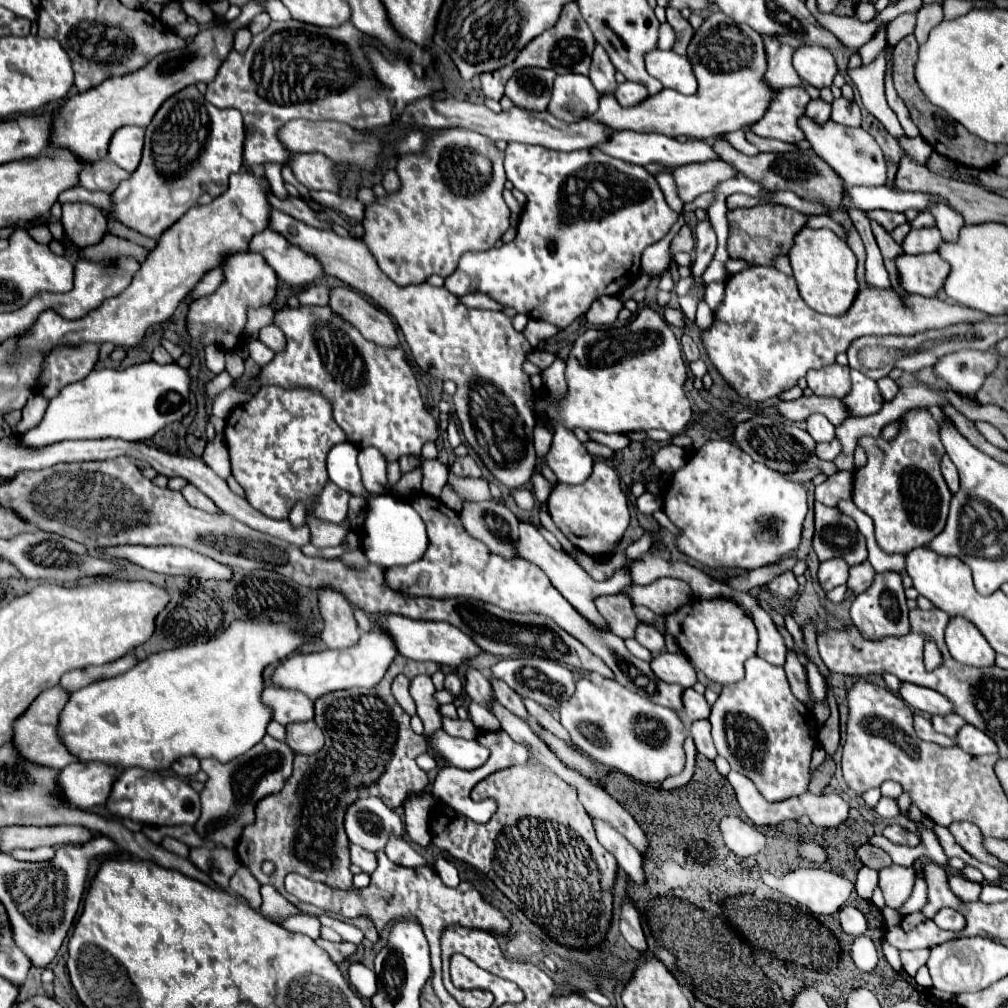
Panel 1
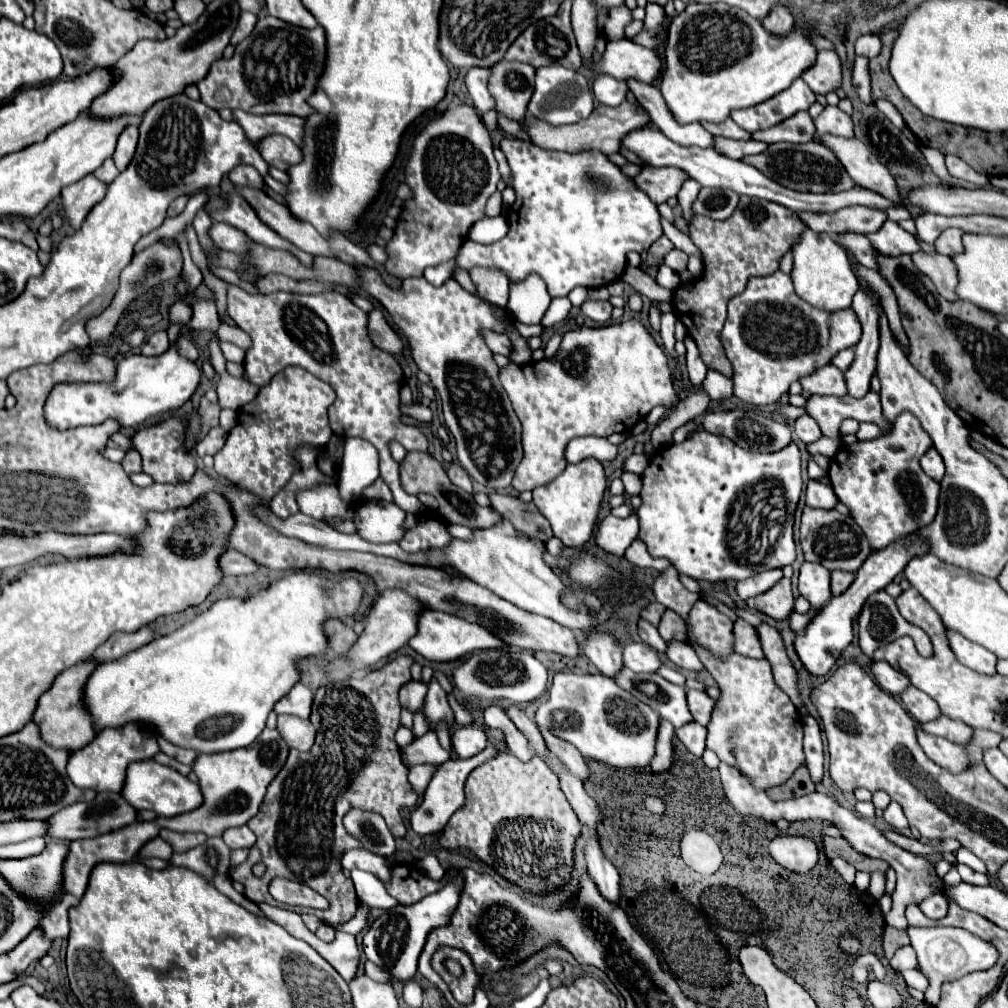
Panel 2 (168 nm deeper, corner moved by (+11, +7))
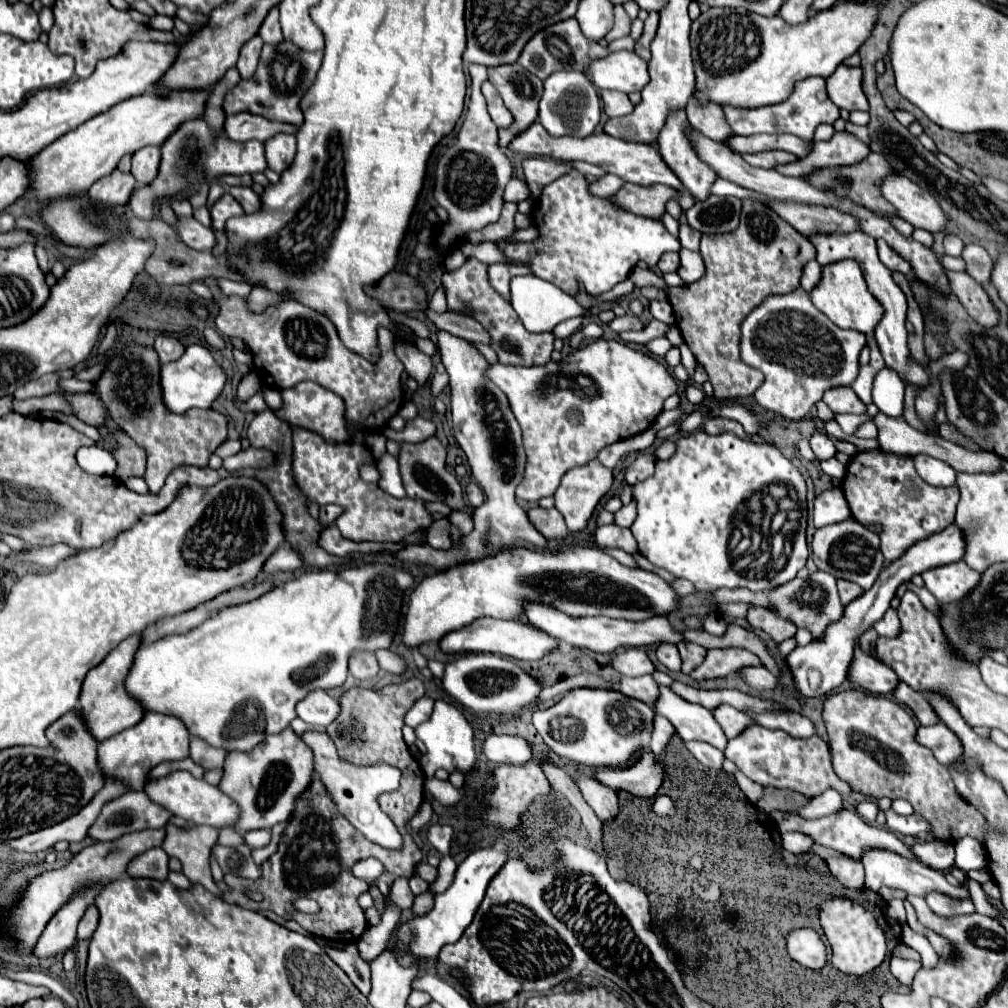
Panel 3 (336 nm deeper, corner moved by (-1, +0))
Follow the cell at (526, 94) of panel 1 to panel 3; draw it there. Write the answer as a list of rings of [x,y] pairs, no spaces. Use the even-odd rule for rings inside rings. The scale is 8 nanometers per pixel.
[[[518,63],[490,67],[488,77],[502,95],[508,111],[514,115],[514,127],[498,131],[502,147],[508,147],[510,139],[536,121],[538,101],[542,97],[542,81]]]

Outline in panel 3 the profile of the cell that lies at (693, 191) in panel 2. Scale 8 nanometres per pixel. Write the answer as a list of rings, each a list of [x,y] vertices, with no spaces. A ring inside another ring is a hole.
[[[674,111],[658,135],[658,151],[674,175],[678,175],[684,189],[694,197],[694,201],[706,201],[716,175],[696,157],[688,137],[684,135],[686,127],[686,113]]]

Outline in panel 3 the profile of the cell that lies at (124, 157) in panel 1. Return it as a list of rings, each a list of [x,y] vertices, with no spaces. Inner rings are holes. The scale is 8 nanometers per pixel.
[[[142,147],[132,155],[132,175],[138,185],[146,185],[154,179],[160,163],[160,149],[158,147]]]

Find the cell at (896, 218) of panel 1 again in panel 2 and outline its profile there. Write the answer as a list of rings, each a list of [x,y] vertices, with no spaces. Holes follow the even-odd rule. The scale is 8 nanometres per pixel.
[[[848,206],[836,212],[798,212],[798,218],[814,232],[828,236],[842,236],[846,232],[870,234],[878,230],[886,214],[868,206]]]

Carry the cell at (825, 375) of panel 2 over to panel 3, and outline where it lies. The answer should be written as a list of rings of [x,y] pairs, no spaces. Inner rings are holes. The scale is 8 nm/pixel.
[[[834,387],[826,391],[822,401],[834,411],[834,413],[864,413],[866,405],[850,391],[850,387]]]

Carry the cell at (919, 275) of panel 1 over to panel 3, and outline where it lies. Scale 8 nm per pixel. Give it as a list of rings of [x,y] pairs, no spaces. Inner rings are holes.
[[[946,271],[946,277],[950,279],[952,293],[976,323],[982,327],[994,327],[998,323],[998,313],[978,281],[974,281],[966,271]]]

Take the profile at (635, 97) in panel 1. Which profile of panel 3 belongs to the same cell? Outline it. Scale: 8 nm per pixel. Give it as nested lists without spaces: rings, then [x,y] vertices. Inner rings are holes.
[[[602,91],[600,97],[602,97],[602,103],[604,103],[604,113],[608,117],[622,117],[622,115],[628,115],[634,109],[632,101],[622,91]]]

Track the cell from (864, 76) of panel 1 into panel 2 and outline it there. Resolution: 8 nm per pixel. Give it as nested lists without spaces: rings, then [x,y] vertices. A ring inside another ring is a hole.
[[[858,56],[854,62],[854,86],[858,90],[858,96],[862,96],[862,100],[870,100],[870,78],[868,78],[868,58]]]

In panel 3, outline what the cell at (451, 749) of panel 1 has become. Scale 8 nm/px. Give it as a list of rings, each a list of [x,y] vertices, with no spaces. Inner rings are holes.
[[[490,733],[482,743],[480,751],[486,755],[488,761],[502,765],[522,765],[532,759],[532,749],[526,739],[512,737],[512,735],[496,735]]]

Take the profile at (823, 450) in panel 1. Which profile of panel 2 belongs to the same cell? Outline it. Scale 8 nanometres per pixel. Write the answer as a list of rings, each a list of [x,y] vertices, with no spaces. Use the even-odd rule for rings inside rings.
[[[698,428],[682,444],[672,444],[660,450],[642,472],[642,504],[636,510],[640,524],[638,538],[646,544],[650,556],[670,560],[682,576],[706,582],[748,580],[760,570],[784,568],[794,562],[794,511],[800,499],[800,490],[800,448],[796,444],[764,454],[740,448],[726,436],[710,434]],[[766,476],[782,480],[782,488],[786,488],[788,498],[786,511],[790,512],[790,516],[774,544],[774,552],[766,556],[766,564],[762,568],[742,568],[740,564],[734,564],[734,560],[730,560],[730,552],[726,552],[726,512],[730,512],[734,496],[738,496],[746,484],[754,484],[754,480],[764,480]]]

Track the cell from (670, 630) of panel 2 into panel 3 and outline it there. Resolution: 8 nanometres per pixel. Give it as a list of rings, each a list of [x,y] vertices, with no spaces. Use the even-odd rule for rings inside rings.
[[[690,641],[678,643],[678,651],[682,655],[682,673],[684,675],[688,675],[694,667],[698,667],[702,663],[702,659],[706,657],[706,649],[702,649],[698,643],[690,643]]]

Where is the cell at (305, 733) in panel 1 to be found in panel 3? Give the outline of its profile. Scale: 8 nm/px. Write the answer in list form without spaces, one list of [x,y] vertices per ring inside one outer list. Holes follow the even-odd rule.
[[[320,731],[302,733],[302,741],[314,751],[314,769],[322,777],[332,801],[338,807],[338,811],[358,831],[362,831],[370,841],[374,841],[374,843],[378,843],[382,847],[400,849],[402,847],[402,837],[400,837],[396,825],[390,821],[390,817],[378,805],[378,797],[382,793],[392,793],[392,791],[398,789],[400,771],[396,767],[392,767],[392,765],[386,765],[386,763],[376,763],[376,765],[368,765],[368,767],[356,767],[356,765],[352,765],[348,761],[340,761],[332,739],[326,733],[320,733]]]

